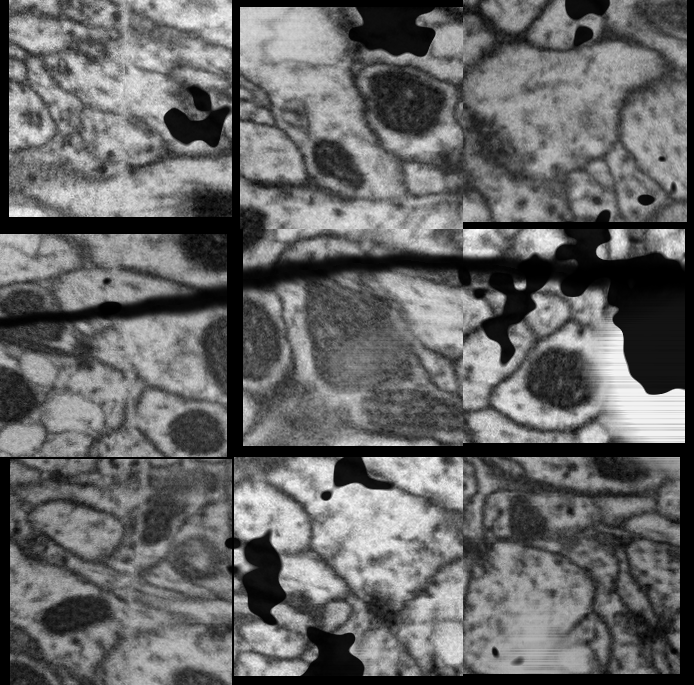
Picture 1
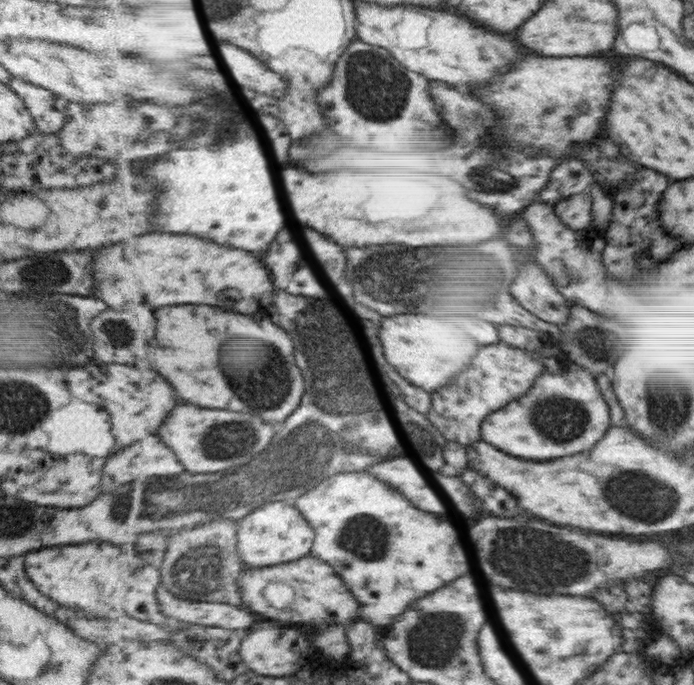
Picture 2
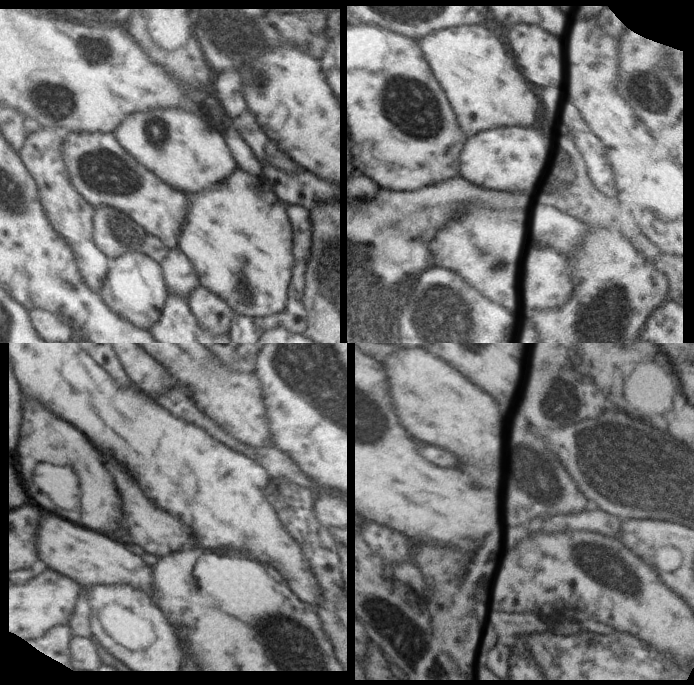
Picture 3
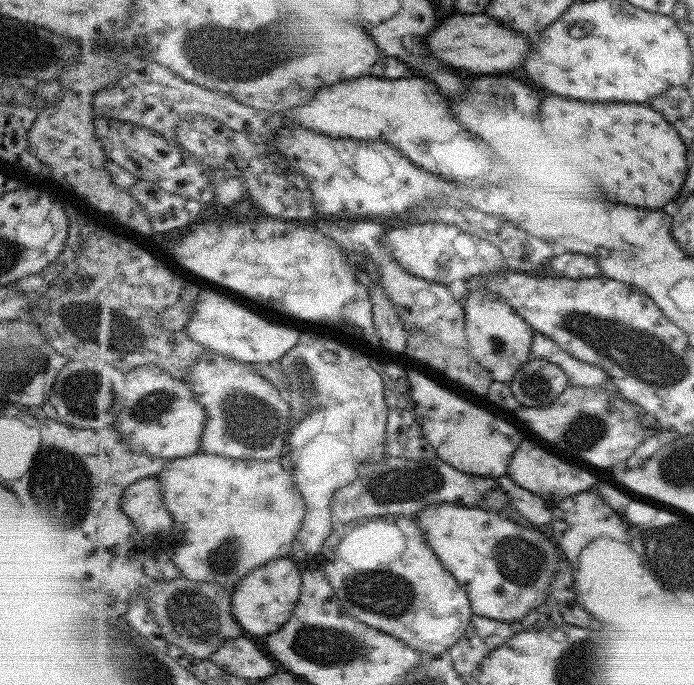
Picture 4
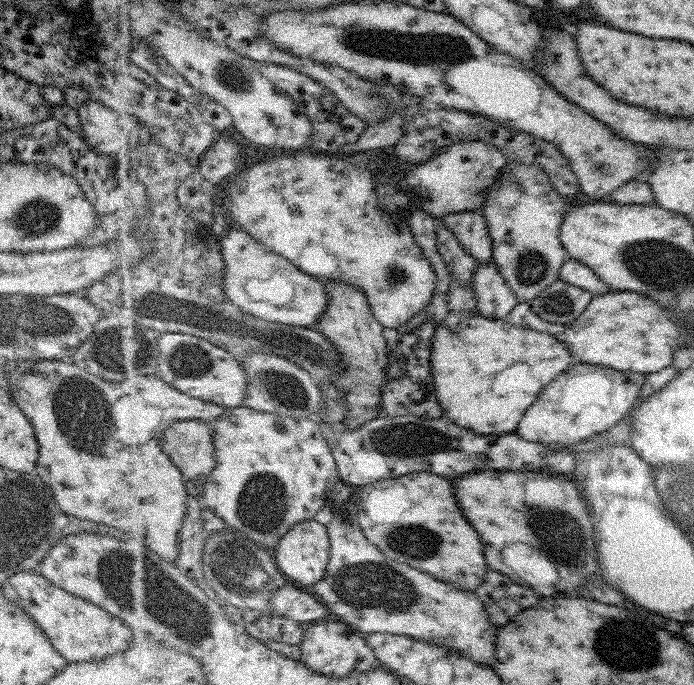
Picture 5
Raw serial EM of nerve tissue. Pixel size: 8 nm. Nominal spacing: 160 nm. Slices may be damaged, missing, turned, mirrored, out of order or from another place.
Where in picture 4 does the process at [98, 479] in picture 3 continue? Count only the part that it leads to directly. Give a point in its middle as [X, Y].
[500, 110]

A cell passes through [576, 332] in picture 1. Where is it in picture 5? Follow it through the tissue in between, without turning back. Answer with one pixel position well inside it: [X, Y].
[586, 399]

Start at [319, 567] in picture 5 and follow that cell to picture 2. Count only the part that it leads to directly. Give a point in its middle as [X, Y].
[272, 535]

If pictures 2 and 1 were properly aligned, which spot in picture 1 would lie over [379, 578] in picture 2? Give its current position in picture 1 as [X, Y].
[391, 564]

